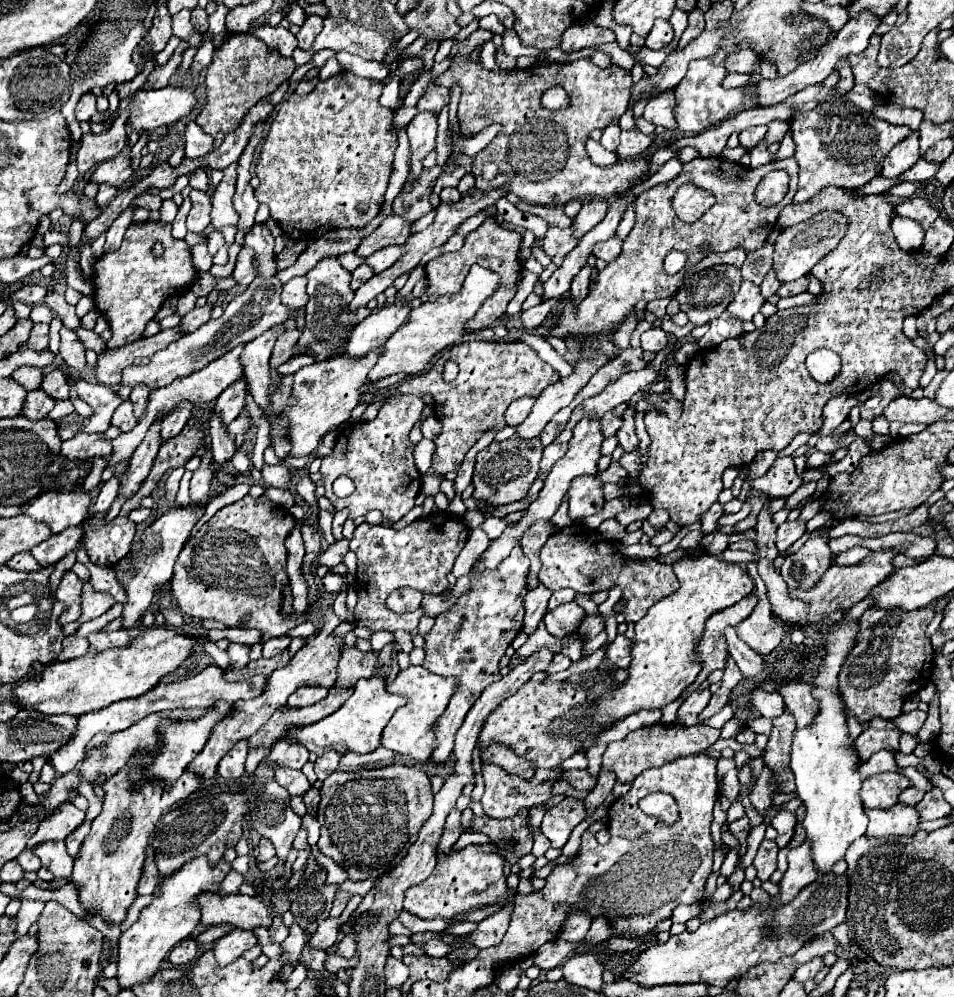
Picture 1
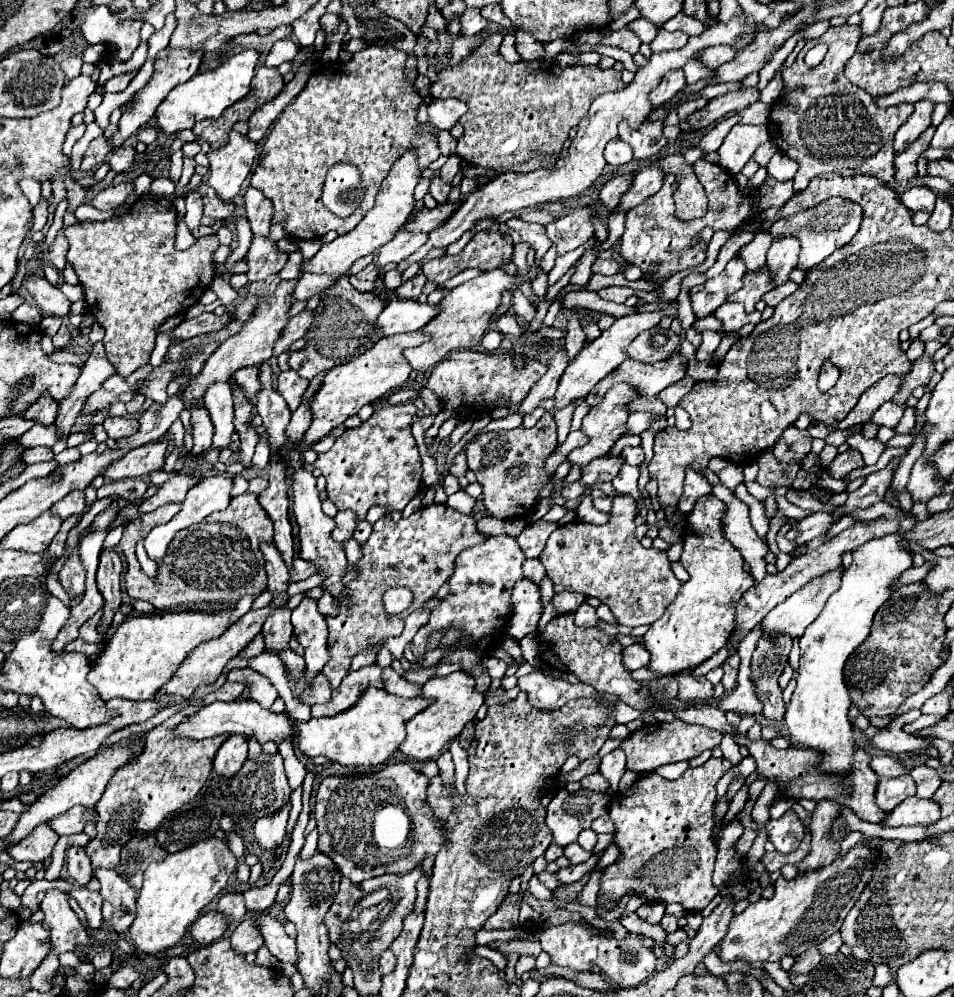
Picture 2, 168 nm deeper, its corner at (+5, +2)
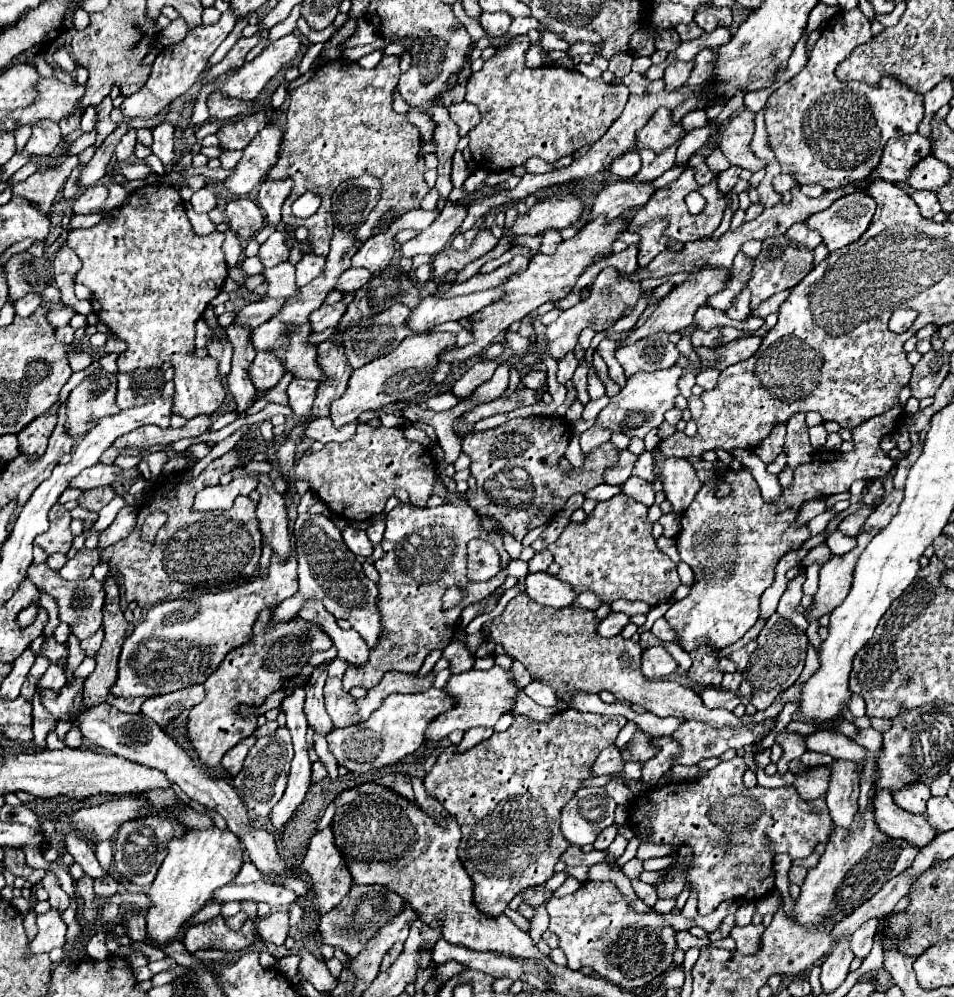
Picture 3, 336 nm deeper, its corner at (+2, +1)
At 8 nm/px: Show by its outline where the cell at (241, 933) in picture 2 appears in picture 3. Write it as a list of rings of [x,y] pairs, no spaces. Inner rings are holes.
[[[277,911],[265,919],[259,919],[257,931],[263,941],[269,941],[273,945],[283,945],[289,933],[289,911]]]

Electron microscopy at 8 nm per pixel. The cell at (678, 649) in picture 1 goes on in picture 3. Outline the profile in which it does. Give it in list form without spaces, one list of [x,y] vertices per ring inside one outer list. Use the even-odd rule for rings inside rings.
[[[897,403],[887,413],[869,419],[855,427],[853,449],[849,453],[817,449],[811,455],[811,463],[799,465],[793,471],[793,483],[781,491],[777,501],[763,501],[757,481],[747,467],[739,471],[727,469],[711,483],[705,483],[695,495],[693,503],[681,515],[681,531],[677,535],[677,549],[681,561],[685,561],[695,575],[691,593],[675,601],[665,619],[681,635],[679,645],[685,651],[693,651],[701,645],[713,649],[725,649],[739,641],[759,619],[759,601],[767,587],[775,581],[775,567],[783,555],[797,551],[809,537],[807,525],[797,525],[795,519],[805,501],[815,497],[827,497],[849,491],[855,479],[879,479],[895,463],[885,459],[879,447],[883,435],[897,431],[899,419],[905,415],[905,405]],[[717,481],[731,485],[731,493],[717,497]]]

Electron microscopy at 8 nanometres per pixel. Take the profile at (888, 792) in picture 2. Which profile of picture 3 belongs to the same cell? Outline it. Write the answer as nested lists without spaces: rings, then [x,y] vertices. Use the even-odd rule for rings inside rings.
[[[917,783],[915,787],[907,787],[907,791],[899,791],[899,795],[893,795],[895,803],[915,815],[925,815],[927,813],[927,801],[931,797],[931,789],[923,783]]]

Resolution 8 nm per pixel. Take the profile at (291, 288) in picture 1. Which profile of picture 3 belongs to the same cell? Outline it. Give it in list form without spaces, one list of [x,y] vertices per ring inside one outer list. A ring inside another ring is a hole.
[[[351,267],[351,269],[347,269],[347,271],[339,277],[337,289],[345,291],[345,293],[349,293],[349,291],[357,291],[357,289],[361,289],[369,279],[371,279],[371,273],[369,273],[367,269],[363,269],[363,267],[353,269],[353,267]]]

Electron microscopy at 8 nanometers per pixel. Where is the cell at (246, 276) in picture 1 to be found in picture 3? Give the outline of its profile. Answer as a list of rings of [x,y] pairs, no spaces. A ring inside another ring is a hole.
[[[275,231],[259,249],[259,257],[265,267],[275,267],[289,257],[289,245],[287,245],[287,233]]]

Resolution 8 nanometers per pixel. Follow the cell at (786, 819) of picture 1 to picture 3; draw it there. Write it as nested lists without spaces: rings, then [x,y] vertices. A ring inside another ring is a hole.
[[[733,757],[731,761],[721,761],[717,767],[709,771],[707,777],[697,781],[683,781],[683,783],[669,783],[661,791],[651,791],[645,797],[637,799],[637,807],[631,811],[631,821],[639,833],[651,829],[651,837],[645,841],[653,843],[669,843],[673,847],[689,845],[693,849],[693,867],[681,875],[679,865],[669,869],[669,879],[657,885],[659,897],[677,897],[683,891],[683,883],[689,881],[699,895],[699,913],[709,915],[717,909],[721,901],[727,899],[759,899],[775,889],[775,869],[773,859],[777,853],[789,853],[791,859],[809,857],[815,851],[817,843],[827,843],[835,825],[827,815],[825,797],[803,801],[797,795],[795,787],[753,787],[747,789],[743,785],[745,761],[743,757]]]

